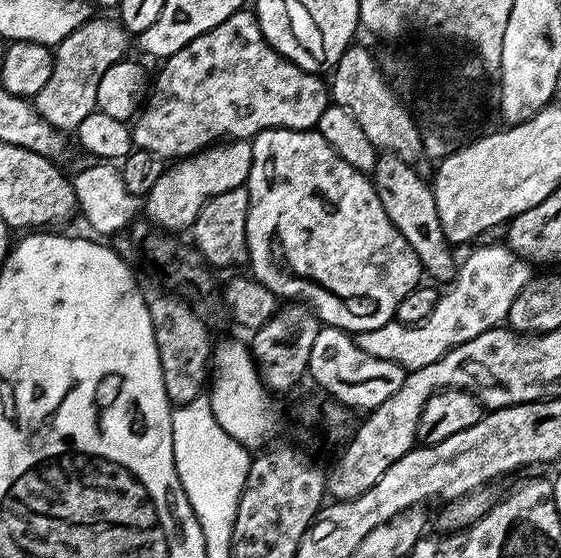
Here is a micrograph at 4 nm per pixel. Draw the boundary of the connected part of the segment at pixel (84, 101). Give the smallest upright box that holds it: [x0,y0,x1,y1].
[32,17,128,133]

